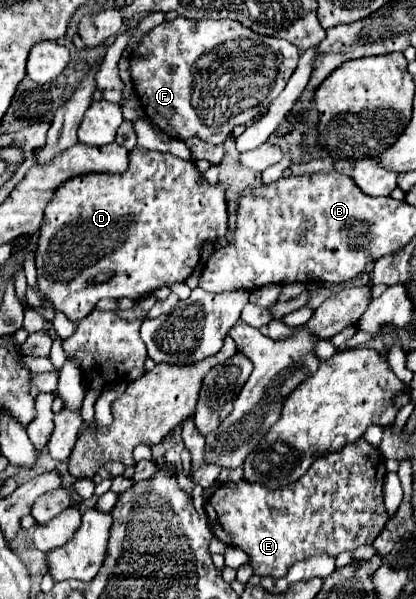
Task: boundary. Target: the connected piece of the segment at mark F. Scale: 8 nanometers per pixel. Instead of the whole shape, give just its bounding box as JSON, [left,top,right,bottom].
[130,16,298,142]

